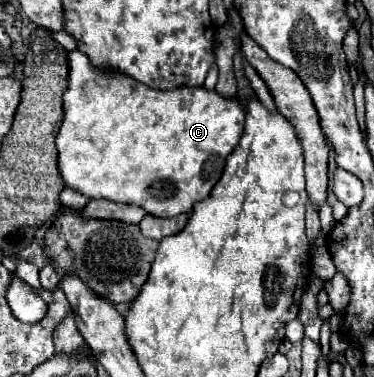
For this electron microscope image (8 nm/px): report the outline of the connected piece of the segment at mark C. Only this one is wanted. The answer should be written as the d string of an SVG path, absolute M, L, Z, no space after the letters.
M78 49L68 51L68 89L64 93L64 121L62 127L56 135L56 149L58 149L58 169L62 175L62 181L66 187L82 193L88 199L108 199L114 203L132 203L142 207L148 215L156 215L162 219L168 217L176 217L180 213L188 213L192 211L192 205L206 199L212 191L212 187L216 185L216 181L222 175L222 165L226 161L226 157L234 151L234 147L240 141L240 135L244 131L244 111L240 109L240 105L234 99L224 99L220 97L216 91L206 91L204 87L178 87L174 91L158 91L158 89L150 89L144 83L138 83L126 75L116 75L116 73L108 73L108 71L96 71L90 65L90 59L80 53Z

